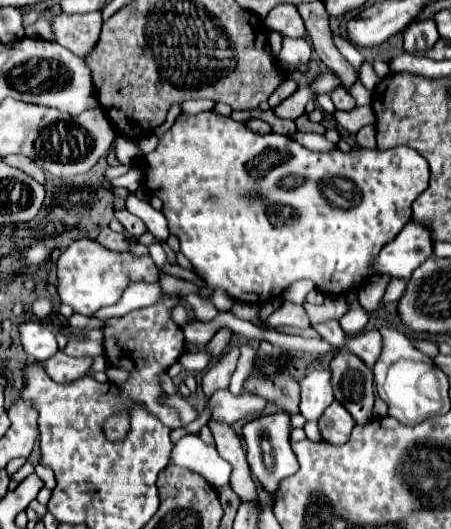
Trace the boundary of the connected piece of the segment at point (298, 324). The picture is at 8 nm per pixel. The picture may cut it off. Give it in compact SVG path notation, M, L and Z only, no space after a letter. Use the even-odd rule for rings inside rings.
M284 302L280 310L276 310L268 320L266 320L270 326L294 326L294 328L310 328L310 320L308 320L308 314L302 306L298 304L290 304L290 302Z

